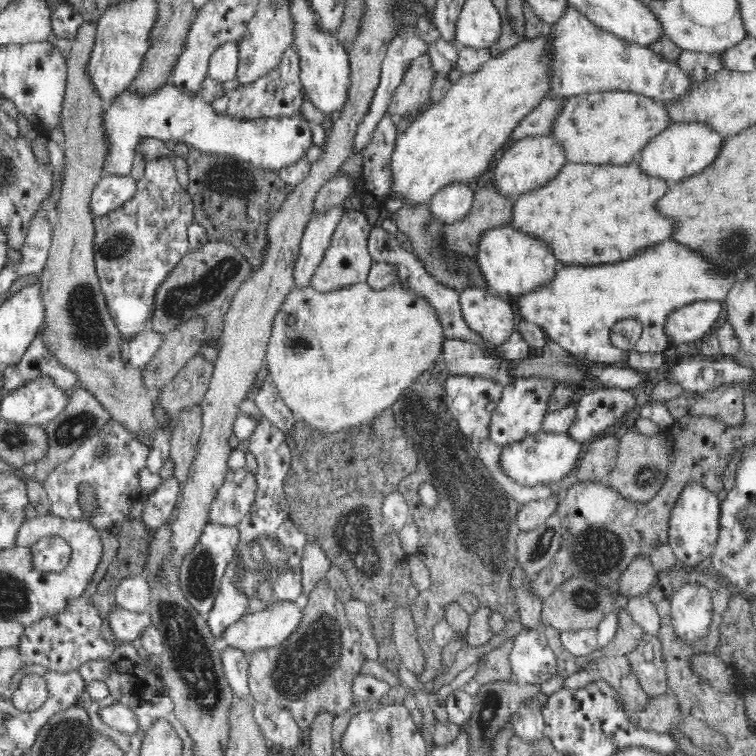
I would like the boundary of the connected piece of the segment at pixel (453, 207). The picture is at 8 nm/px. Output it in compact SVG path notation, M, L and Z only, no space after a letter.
M454 181L431 197L431 210L437 219L450 225L468 216L475 202L476 187Z

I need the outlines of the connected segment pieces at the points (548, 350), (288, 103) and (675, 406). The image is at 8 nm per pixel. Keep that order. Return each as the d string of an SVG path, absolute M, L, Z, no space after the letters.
M541 328L541 331L543 332L544 340L546 340L546 344L544 344L542 349L543 355L531 359L515 360L513 366L508 370L509 378L520 378L527 375L544 375L545 377L548 375L548 377L552 377L561 383L568 382L573 385L582 384L587 389L594 388L591 387L589 383L585 384L585 380L581 378L581 374L579 374L579 370L577 370L577 366L575 366L576 361L568 354L567 350L564 350L556 341L554 341L546 329Z
M294 47L288 48L282 55L280 62L269 71L266 71L260 78L242 83L237 89L228 91L211 102L211 109L217 116L235 118L235 120L251 120L258 117L289 117L299 112L299 106L305 99L302 79L300 78L300 55Z
M722 384L711 392L696 393L694 391L682 391L678 397L668 400L666 406L671 412L674 419L688 417L689 415L707 415L711 413L711 417L725 425L736 427L742 424L745 419L743 399L746 392L740 386L728 386Z

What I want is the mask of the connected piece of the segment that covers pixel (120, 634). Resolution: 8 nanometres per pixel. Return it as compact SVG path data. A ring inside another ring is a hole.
M118 603L108 612L106 622L118 642L136 644L144 630L152 625L149 613L132 612Z

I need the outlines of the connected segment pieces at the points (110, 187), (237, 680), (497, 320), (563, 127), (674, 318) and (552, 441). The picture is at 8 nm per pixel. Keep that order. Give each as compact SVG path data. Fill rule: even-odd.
M104 174L104 177L94 185L88 202L88 213L92 221L109 216L120 204L130 200L135 190L135 181L129 175Z
M220 647L222 654L222 668L225 671L226 679L238 692L238 698L249 698L251 689L249 688L249 659L238 650L228 650Z
M466 290L460 303L466 322L492 344L506 344L517 330L518 315L504 298L492 292Z
M608 91L568 97L568 104L566 104L564 112L558 118L557 128L554 132L563 142L567 152L569 152L570 162L624 165L637 161L645 152L645 149L663 132L669 130L673 123L668 107L657 99L630 91Z
M710 300L694 301L676 310L666 322L670 343L680 344L689 341L698 343L702 337L714 333L723 322L724 315L724 304Z
M540 431L526 441L504 445L502 467L520 485L549 486L577 467L585 446L586 442L580 441L572 433L546 434Z

